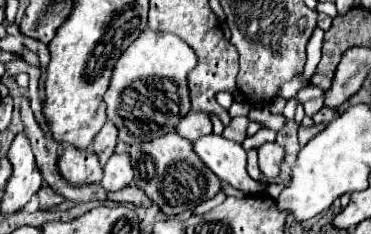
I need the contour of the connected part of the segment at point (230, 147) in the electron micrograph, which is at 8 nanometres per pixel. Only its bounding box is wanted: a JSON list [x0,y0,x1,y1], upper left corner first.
[193,134,265,194]

